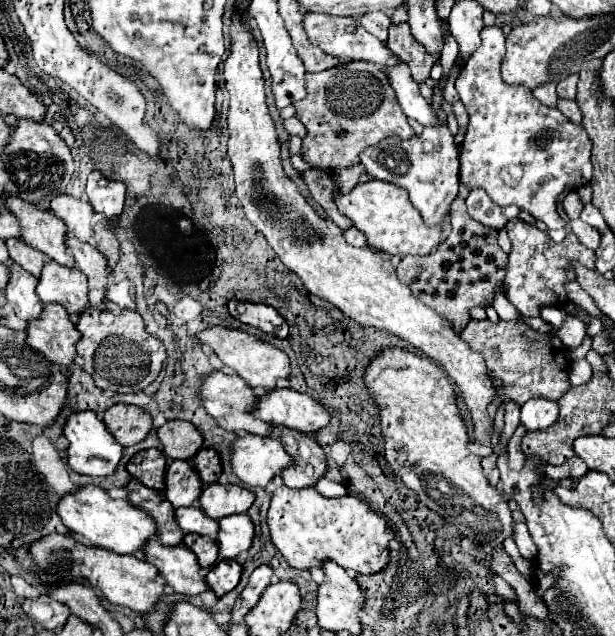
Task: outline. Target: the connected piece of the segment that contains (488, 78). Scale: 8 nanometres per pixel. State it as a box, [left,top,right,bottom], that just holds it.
[455,26,593,230]

